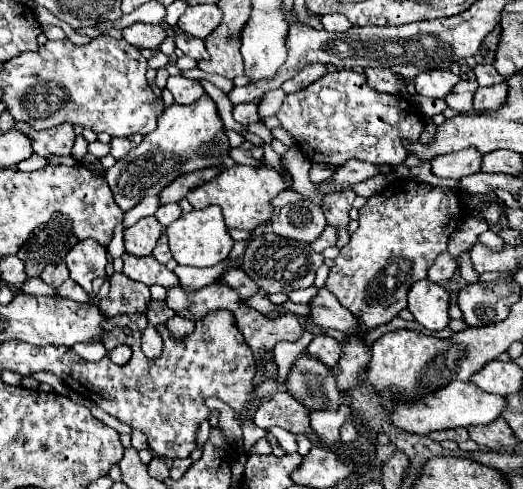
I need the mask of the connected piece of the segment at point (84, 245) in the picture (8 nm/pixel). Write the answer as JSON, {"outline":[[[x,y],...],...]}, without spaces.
{"outline":[[[84,239],[78,241],[66,255],[66,265],[70,271],[70,279],[84,287],[84,291],[92,293],[92,281],[96,277],[106,275],[106,249],[94,241]]]}

